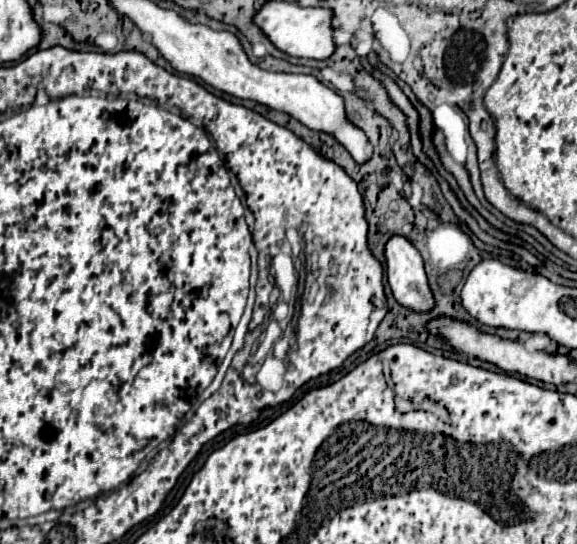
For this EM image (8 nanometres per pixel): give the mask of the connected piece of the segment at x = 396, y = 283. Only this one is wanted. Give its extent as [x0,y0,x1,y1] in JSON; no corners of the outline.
[383,236,433,312]

